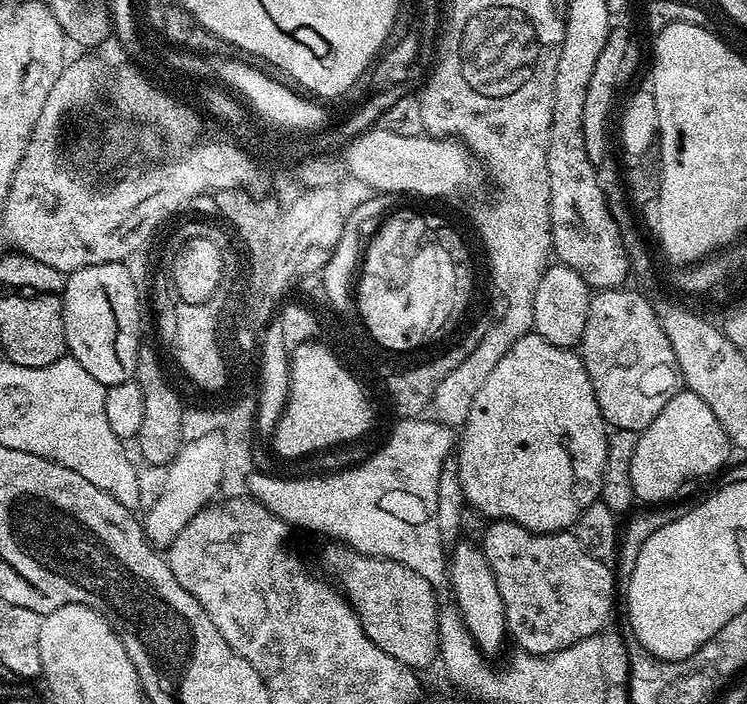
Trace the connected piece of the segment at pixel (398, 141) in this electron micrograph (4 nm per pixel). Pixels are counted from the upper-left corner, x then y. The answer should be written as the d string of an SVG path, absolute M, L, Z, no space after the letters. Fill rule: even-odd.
M373 126L351 141L344 152L347 171L368 183L380 194L409 192L412 196L448 198L452 188L474 186L476 173L468 164L472 153L455 138L433 138L427 134L406 138L390 134L383 126Z

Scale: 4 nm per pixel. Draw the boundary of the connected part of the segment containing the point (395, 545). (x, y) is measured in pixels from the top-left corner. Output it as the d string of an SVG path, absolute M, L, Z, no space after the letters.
M435 418L397 419L393 424L388 441L369 460L353 468L344 468L329 476L300 476L297 480L288 476L267 476L255 470L248 476L247 495L290 526L298 524L312 532L321 532L328 536L324 538L347 544L367 556L402 562L402 566L410 566L410 570L422 574L433 586L447 585L450 560L438 532L438 482L443 464L457 447L457 433Z

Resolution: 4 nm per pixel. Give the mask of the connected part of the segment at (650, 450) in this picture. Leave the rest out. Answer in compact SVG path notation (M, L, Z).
M681 390L662 406L658 418L639 433L634 446L634 458L630 462L630 482L634 486L637 501L656 506L668 502L691 476L708 476L716 472L728 460L730 441L722 430L714 410L698 398L698 394Z

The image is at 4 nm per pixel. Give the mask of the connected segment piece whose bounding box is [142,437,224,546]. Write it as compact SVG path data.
M203 438L190 441L181 447L180 453L167 465L164 476L164 489L160 497L152 504L152 509L142 516L144 535L153 546L167 546L178 538L182 526L190 522L204 508L213 503L212 500L221 491L217 485L223 462L224 448L221 441L215 438Z

